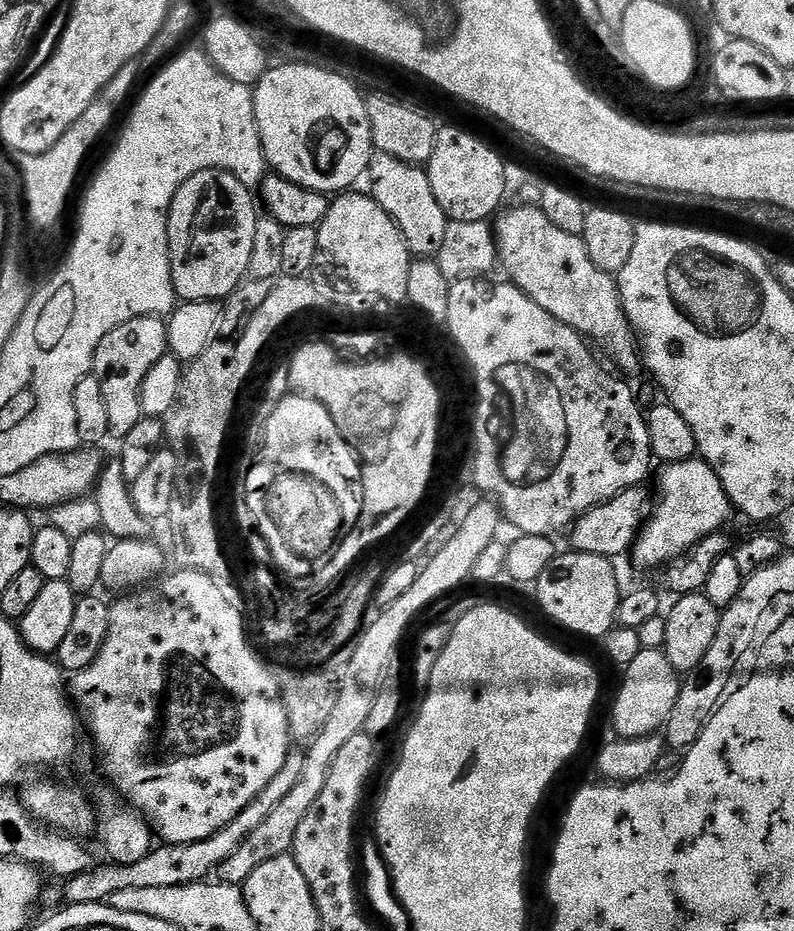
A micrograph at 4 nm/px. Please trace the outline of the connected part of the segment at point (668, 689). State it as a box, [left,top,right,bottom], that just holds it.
[612,648,681,740]

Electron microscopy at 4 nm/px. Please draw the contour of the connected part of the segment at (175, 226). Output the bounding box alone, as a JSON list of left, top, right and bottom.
[168,168,258,302]

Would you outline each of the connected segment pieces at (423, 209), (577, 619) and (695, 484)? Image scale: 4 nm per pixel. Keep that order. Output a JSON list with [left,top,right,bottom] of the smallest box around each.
[[366,154,449,258],[534,551,622,638],[630,458,734,569]]

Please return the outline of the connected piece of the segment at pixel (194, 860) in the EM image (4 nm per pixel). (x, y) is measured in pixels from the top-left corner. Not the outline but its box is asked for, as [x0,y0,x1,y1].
[68,748,304,904]

